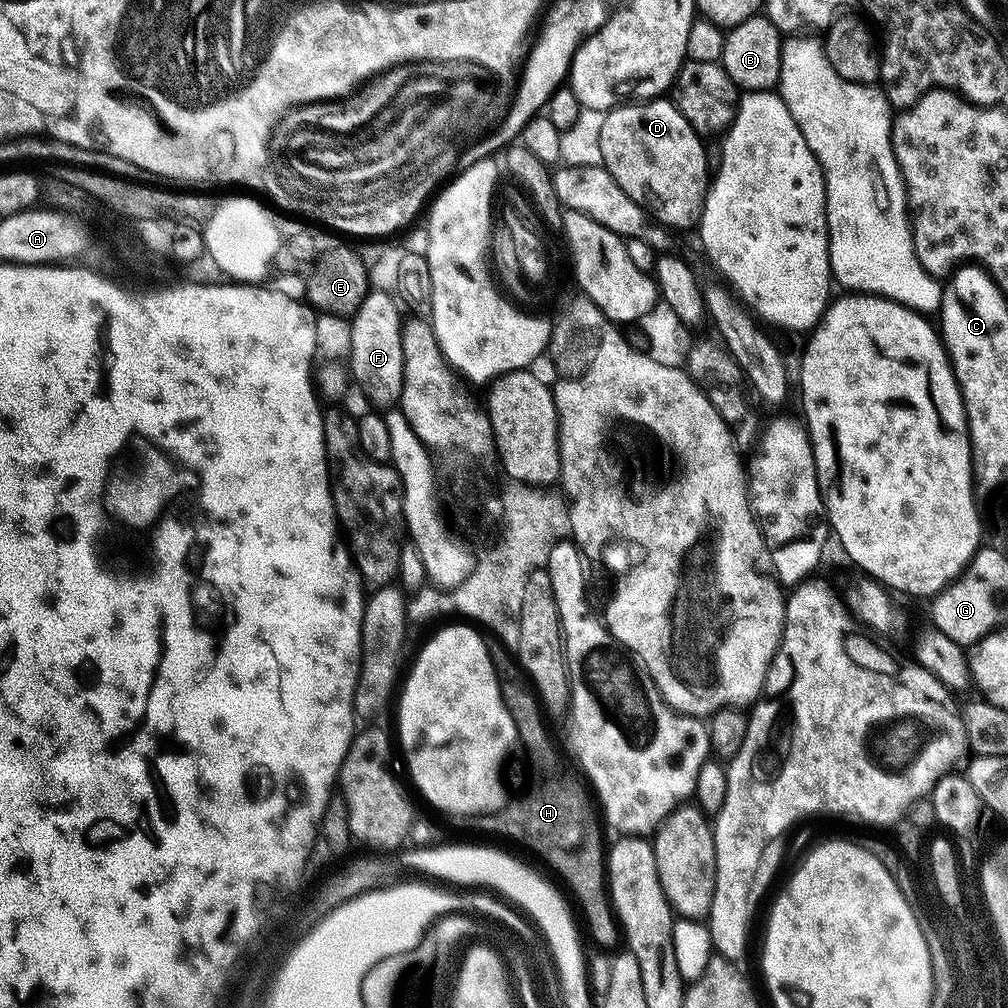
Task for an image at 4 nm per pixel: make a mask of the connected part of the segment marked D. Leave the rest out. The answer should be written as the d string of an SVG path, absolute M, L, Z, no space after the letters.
M649 98L643 102L621 103L605 115L600 131L603 167L638 206L652 218L672 230L695 229L700 223L704 199L708 196L710 175L707 170L705 141L686 122L684 115L668 98Z

